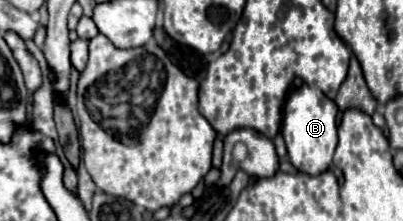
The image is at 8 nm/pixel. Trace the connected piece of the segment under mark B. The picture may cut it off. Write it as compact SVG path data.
M303 86L293 90L285 104L281 134L287 144L287 154L291 164L309 176L317 176L331 168L333 154L337 148L337 106L325 94Z

